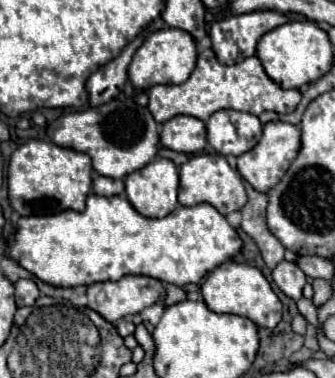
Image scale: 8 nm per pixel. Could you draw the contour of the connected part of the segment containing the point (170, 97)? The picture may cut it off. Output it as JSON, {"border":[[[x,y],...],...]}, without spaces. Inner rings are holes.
{"border":[[[213,49],[199,51],[195,69],[185,83],[155,85],[149,89],[149,111],[157,123],[165,123],[175,115],[191,115],[201,121],[207,121],[215,111],[221,111],[221,109],[247,111],[253,115],[259,115],[263,111],[293,113],[299,101],[301,101],[301,91],[283,89],[273,79],[269,79],[265,69],[261,69],[261,61],[255,55],[235,65],[221,65],[215,59]]]}

